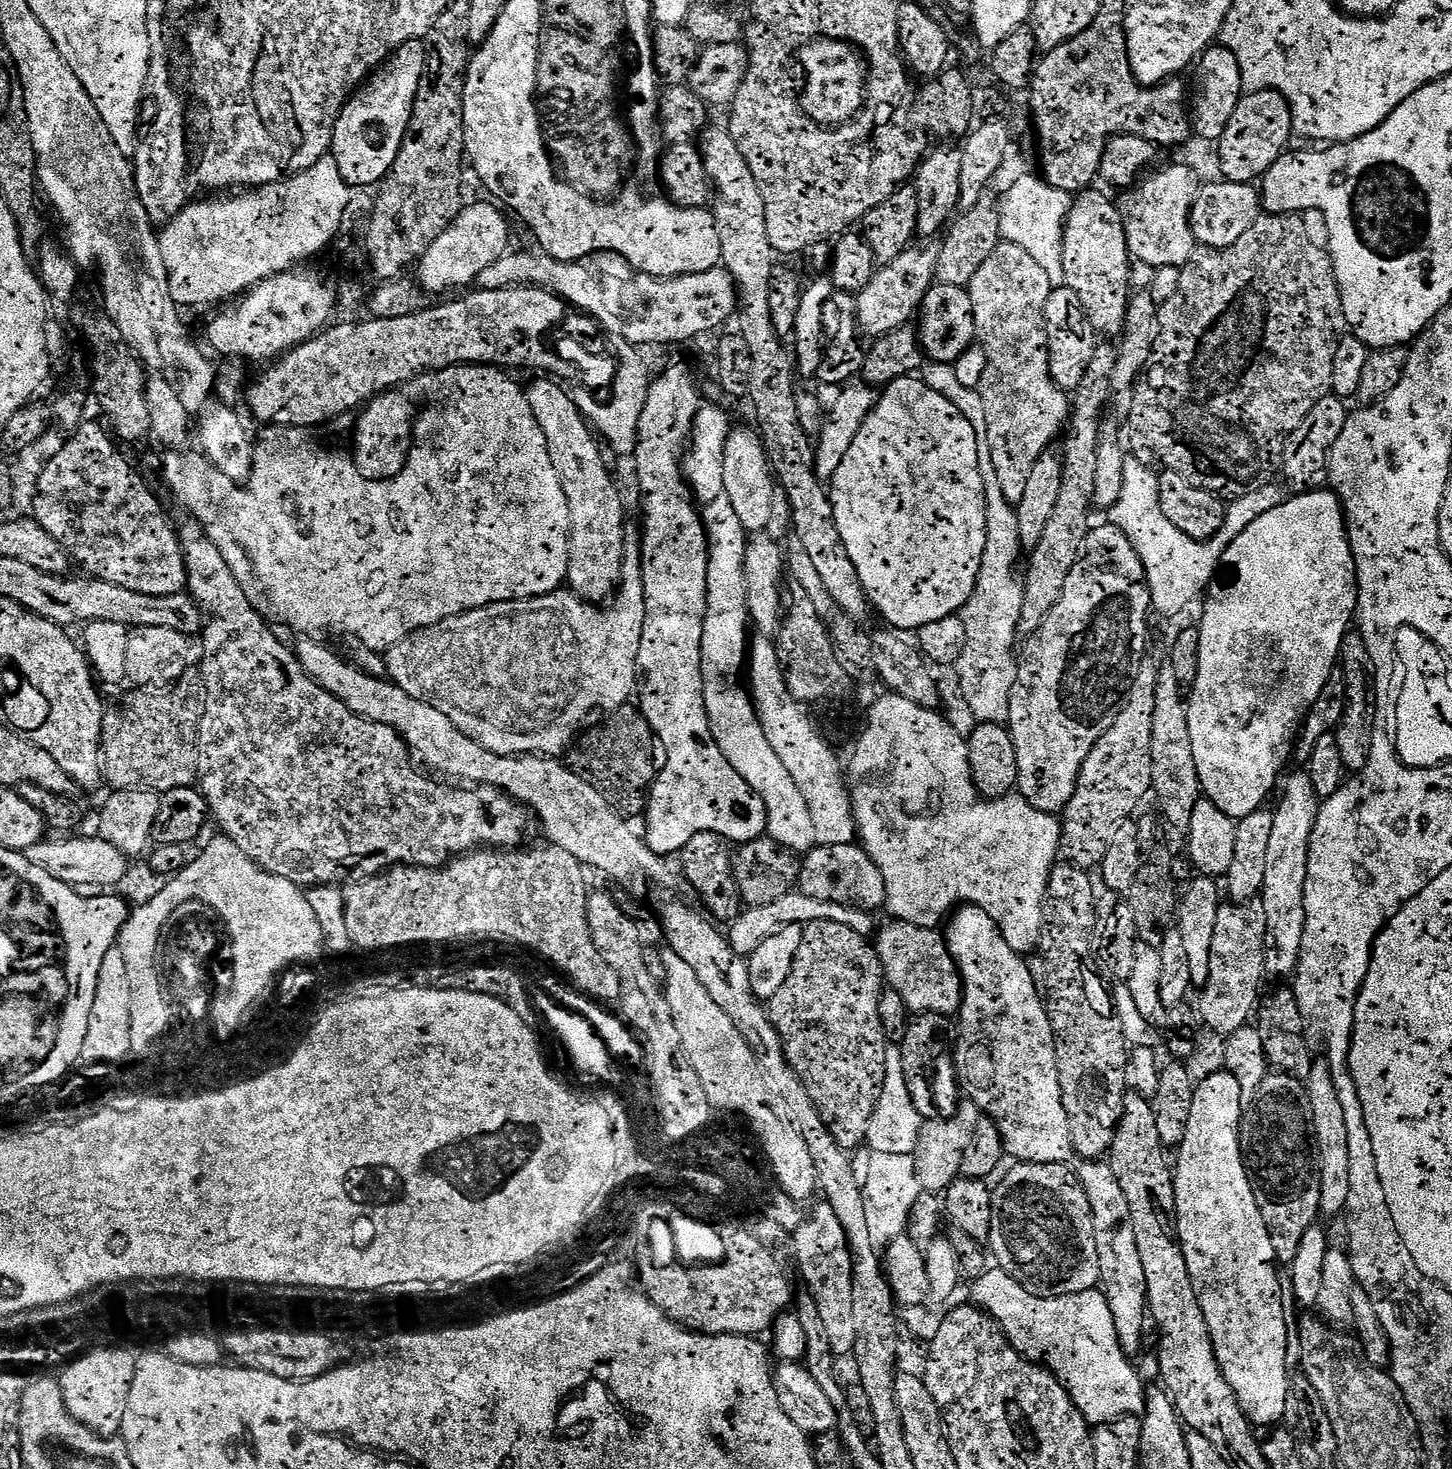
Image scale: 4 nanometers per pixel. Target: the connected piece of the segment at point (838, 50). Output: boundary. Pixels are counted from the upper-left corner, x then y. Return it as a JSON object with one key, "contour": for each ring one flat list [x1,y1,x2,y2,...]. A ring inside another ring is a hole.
{"contour":[[816,38,799,49,799,60,804,67,804,93,798,96,801,112,821,126,847,125,866,102,866,64,861,53,851,43]]}

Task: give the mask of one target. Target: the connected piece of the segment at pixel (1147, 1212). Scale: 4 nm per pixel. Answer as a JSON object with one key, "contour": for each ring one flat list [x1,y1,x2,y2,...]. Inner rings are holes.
{"contour":[[1147,1099,1132,1100,1125,1103,1119,1124,1113,1134,1110,1147,1110,1167,1116,1175,1116,1182,1122,1188,1128,1203,1128,1220,1132,1224,1131,1243,1136,1244,1138,1254,1142,1260,1142,1270,1146,1276,1146,1290,1148,1291,1147,1311,1150,1320,1156,1323,1156,1332,1160,1335,1160,1376,1164,1379,1163,1391,1170,1397,1181,1421,1191,1430,1205,1435,1213,1446,1224,1450,1230,1443,1227,1432,1234,1424,1234,1419,1240,1416,1240,1404,1230,1390,1226,1378,1216,1361,1212,1349,1212,1339,1204,1321,1202,1310,1196,1301,1192,1283,1187,1272,1184,1271,1184,1257,1180,1254,1177,1241,1173,1233,1164,1225,1164,1216,1156,1205,1156,1195,1171,1185,1173,1173,1164,1165,1165,1149,1158,1138,1158,1126,1152,1113,1151,1103]]}

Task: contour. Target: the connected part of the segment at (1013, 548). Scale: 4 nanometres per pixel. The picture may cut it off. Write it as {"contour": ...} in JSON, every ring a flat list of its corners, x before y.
{"contour":[[1004,500,987,501,986,544,980,573,972,596,961,608,966,630,965,646,952,668,958,690,977,723,1003,725,1008,720,1009,694,1017,680,1016,658,1012,648,1017,639,1017,622,1021,614,1024,585,1016,577,1016,559,1022,555,1018,518,1013,505]]}

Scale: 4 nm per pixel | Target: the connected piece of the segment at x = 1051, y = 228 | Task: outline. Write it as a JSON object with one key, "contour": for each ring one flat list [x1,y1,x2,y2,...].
{"contour":[[1024,174,1020,184,1016,188,1012,188,1012,192,1008,194,1006,200,1001,200,1002,216,1004,216,1004,224,1008,224,1008,208,1020,208,1020,222,1014,222,1014,224,1020,224,1020,245,1022,250,1025,250,1026,254,1030,255,1034,261,1038,261,1045,265,1046,276,1050,278,1052,285,1061,283,1064,278,1064,268,1061,266,1061,246,1063,244,1064,236,1064,221,1067,219,1070,202,1068,194,1064,190,1058,190,1056,187,1050,187,1047,181,1044,181,1041,177,1034,177,1031,174]]}

